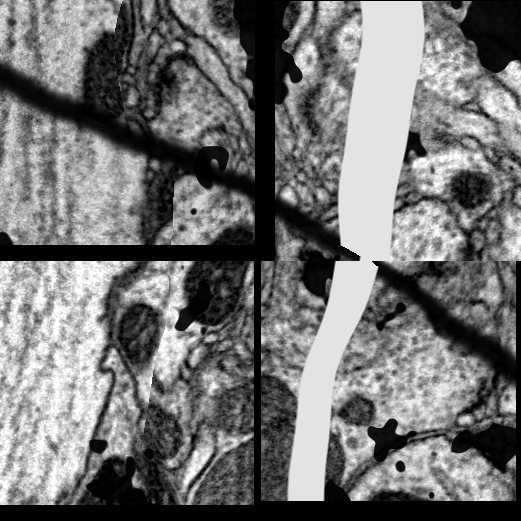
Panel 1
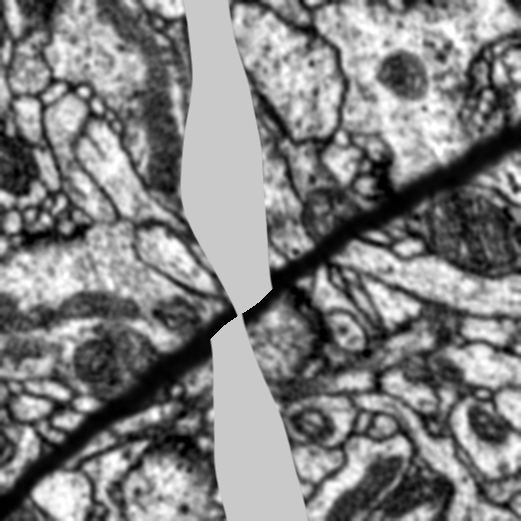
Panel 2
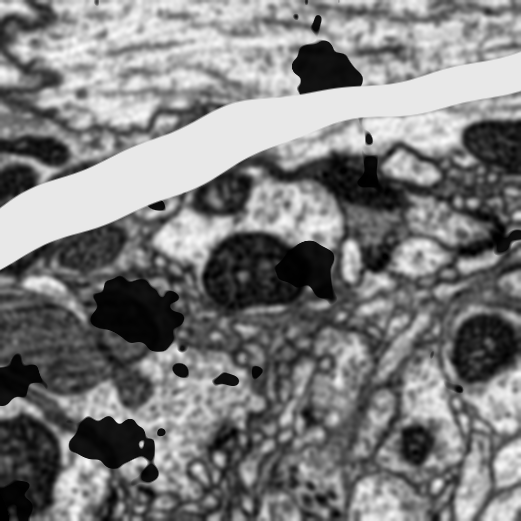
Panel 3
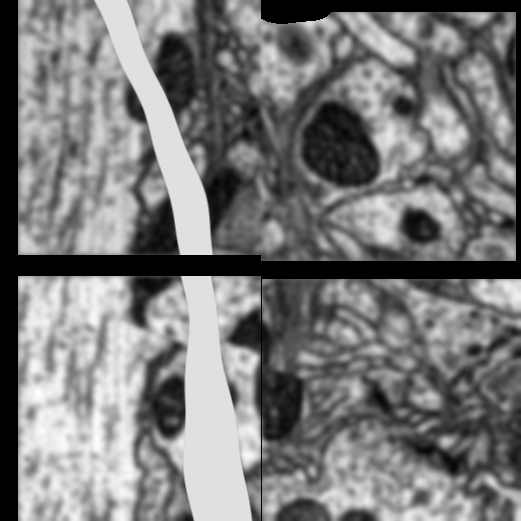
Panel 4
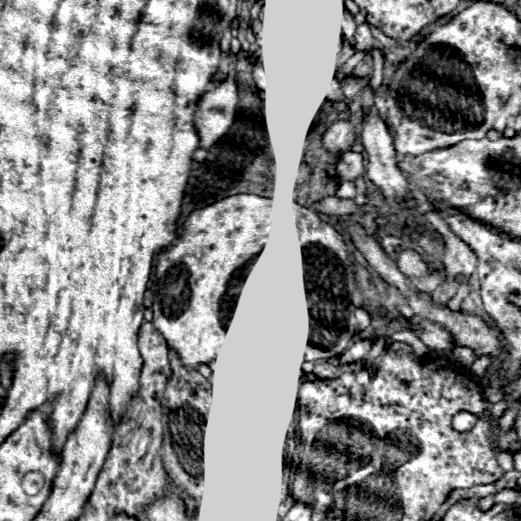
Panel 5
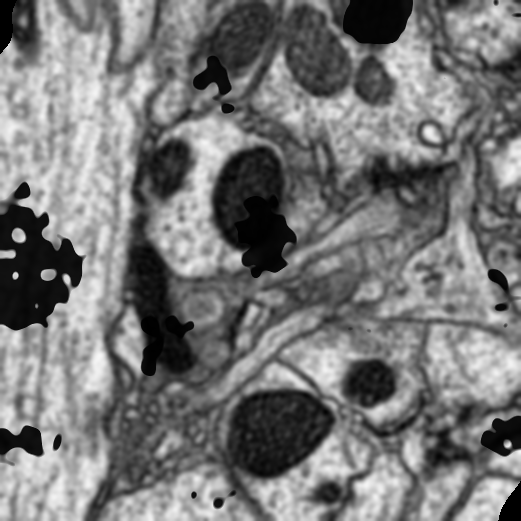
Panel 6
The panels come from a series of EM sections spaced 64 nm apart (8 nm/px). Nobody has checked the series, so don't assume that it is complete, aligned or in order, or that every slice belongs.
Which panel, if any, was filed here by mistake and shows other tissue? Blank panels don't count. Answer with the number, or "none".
2

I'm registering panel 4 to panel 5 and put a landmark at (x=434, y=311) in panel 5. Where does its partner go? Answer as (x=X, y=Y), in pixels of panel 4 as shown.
(x=360, y=372)

